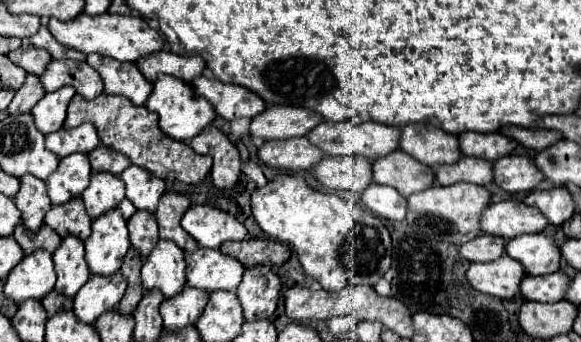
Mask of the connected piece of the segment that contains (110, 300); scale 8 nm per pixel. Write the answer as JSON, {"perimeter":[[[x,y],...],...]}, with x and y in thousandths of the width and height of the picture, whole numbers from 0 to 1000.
{"perimeter":[[[207,801],[196,813],[155,813],[127,871],[127,918],[145,947],[162,947],[179,912],[200,906],[210,860],[217,854],[217,819]]]}

